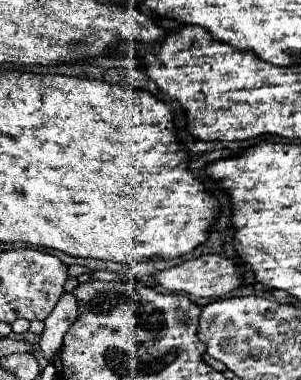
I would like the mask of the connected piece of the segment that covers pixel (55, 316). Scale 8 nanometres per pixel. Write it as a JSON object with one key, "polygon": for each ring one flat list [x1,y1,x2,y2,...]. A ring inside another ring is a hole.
{"polygon":[[63,294,53,312,45,318,45,330,39,340,39,348,45,360,51,364,63,346,63,338,71,328,71,322,77,320,77,300,73,294]]}

